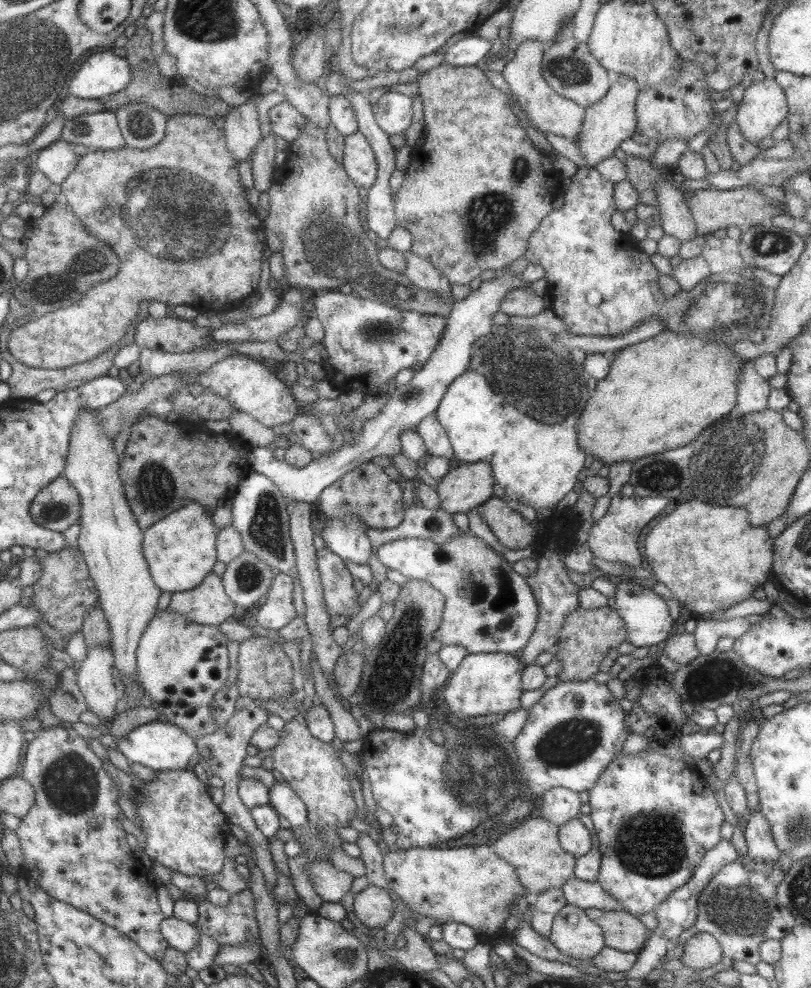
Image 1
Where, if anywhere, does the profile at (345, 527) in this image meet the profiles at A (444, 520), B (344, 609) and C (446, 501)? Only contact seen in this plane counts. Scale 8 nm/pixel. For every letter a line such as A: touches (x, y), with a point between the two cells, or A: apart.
A: touches (368, 538)
B: touches (334, 553)
C: apart

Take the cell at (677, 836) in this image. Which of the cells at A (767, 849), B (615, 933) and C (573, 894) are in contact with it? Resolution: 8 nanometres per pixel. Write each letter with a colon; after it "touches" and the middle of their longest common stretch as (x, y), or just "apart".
A: apart
B: touches (628, 912)
C: touches (608, 895)

